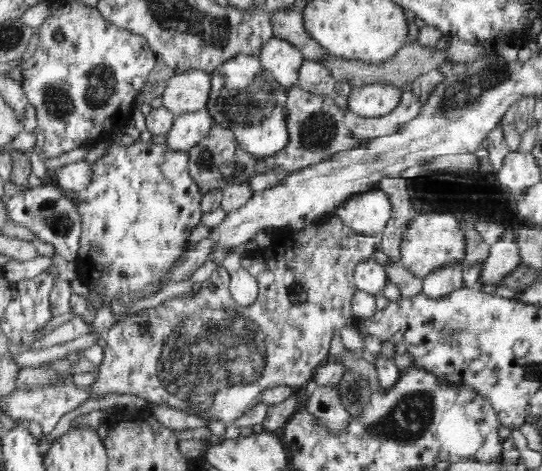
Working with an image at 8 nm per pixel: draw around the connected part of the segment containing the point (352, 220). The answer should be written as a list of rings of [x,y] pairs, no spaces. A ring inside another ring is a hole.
[[[377,188],[349,197],[336,211],[345,225],[358,234],[381,235],[392,215],[390,197]]]

